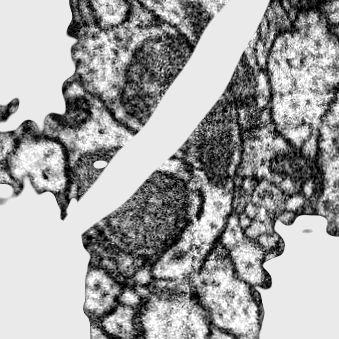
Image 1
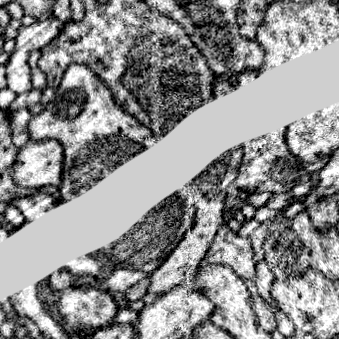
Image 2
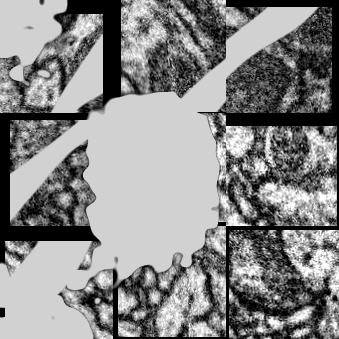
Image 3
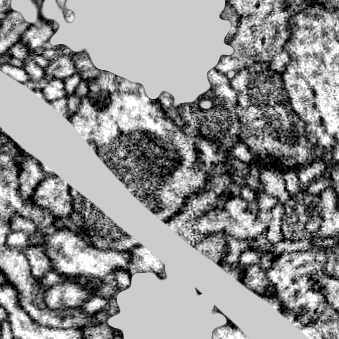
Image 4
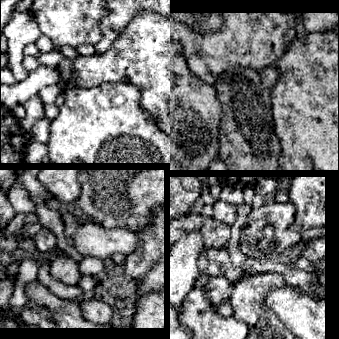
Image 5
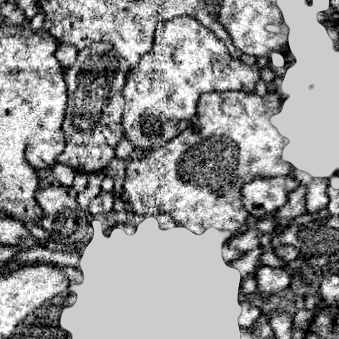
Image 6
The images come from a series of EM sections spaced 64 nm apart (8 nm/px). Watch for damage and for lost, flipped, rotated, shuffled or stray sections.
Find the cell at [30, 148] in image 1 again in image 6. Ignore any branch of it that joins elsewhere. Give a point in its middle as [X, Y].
[264, 195]

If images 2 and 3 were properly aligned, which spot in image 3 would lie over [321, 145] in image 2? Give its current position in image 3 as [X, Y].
[317, 259]

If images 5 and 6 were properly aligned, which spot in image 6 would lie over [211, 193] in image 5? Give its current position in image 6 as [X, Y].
[113, 187]

